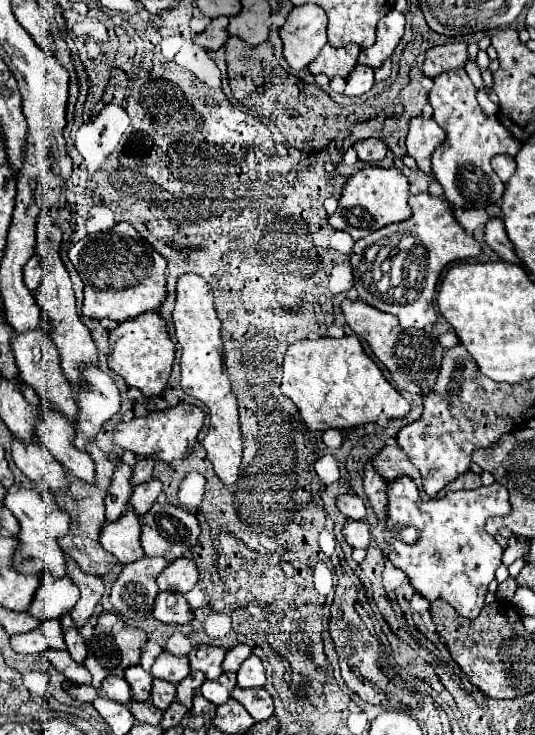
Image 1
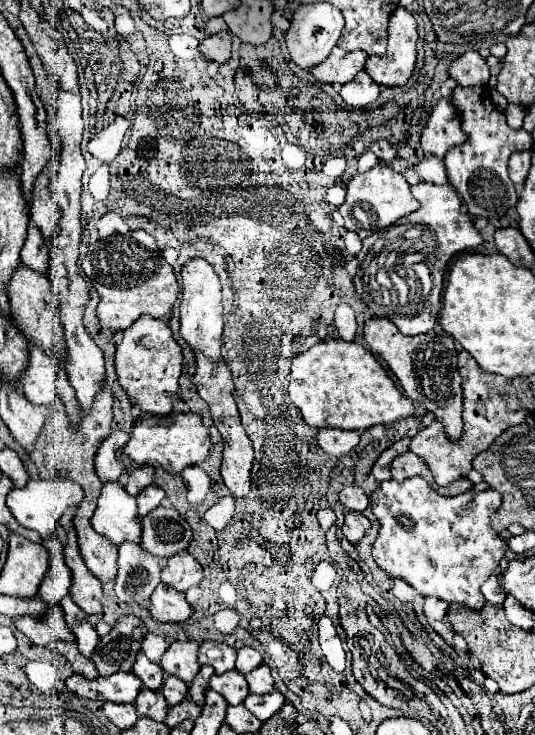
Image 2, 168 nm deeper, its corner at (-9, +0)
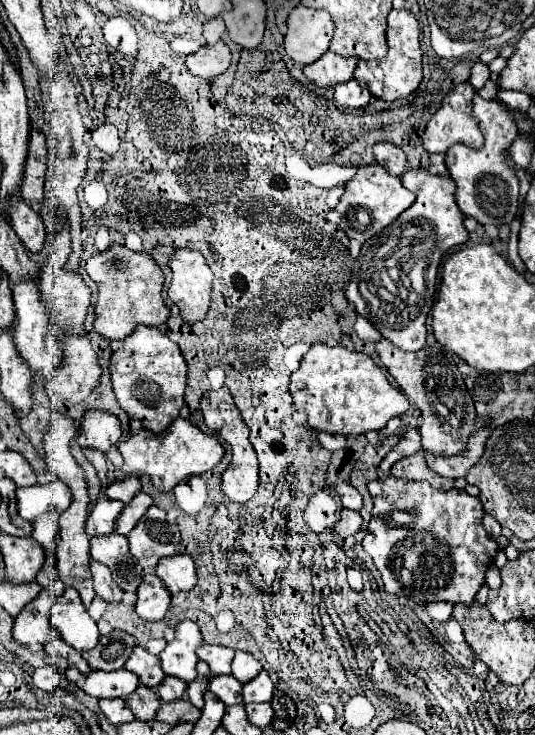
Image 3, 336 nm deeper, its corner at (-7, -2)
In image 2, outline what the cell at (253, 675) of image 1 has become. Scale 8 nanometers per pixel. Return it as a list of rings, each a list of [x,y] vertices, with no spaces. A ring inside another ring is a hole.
[[[261,664],[255,670],[251,670],[247,674],[247,682],[249,682],[249,692],[253,694],[267,694],[273,690],[273,678],[267,664]]]

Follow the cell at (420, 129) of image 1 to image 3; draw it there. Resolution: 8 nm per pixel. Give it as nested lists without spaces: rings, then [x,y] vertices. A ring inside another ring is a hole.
[[[469,82],[457,84],[445,98],[441,108],[433,114],[433,118],[429,120],[425,134],[423,134],[423,146],[427,152],[431,154],[443,154],[447,152],[453,144],[465,144],[469,148],[481,148],[483,146],[483,132],[479,130],[479,124],[475,122],[473,110],[471,110],[471,102],[475,96],[475,88]]]

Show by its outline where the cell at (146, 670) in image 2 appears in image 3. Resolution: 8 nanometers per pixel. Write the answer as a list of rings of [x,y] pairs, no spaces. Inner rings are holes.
[[[135,646],[135,650],[131,652],[129,660],[125,662],[125,668],[131,670],[131,672],[135,672],[139,676],[141,684],[145,684],[149,688],[157,688],[163,682],[163,678],[165,678],[163,670],[159,666],[159,658],[153,656],[153,654],[149,654],[141,646]]]

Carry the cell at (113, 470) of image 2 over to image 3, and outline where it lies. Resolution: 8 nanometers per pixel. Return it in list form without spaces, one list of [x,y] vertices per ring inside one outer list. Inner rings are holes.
[[[87,410],[79,420],[79,446],[109,452],[121,438],[117,416],[107,410]]]

